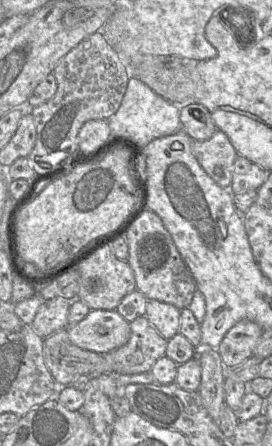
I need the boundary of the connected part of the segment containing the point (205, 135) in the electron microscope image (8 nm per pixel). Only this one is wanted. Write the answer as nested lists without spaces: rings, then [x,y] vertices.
[[[191,103],[180,108],[182,129],[194,141],[210,139],[218,130],[208,109],[199,103]]]

